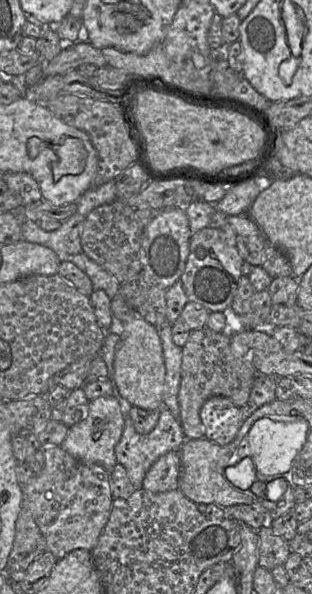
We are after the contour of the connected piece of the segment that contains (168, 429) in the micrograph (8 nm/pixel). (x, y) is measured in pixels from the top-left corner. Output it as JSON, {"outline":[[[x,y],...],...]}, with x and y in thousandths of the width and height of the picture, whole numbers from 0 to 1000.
{"outline":[[[378,670],[378,673],[397,702],[397,724],[385,742],[369,751],[372,776],[401,786],[420,813],[433,825],[442,825],[455,823],[458,808],[471,793],[506,771],[545,759],[577,758],[599,739],[574,707],[532,685],[516,687],[506,710],[481,729],[465,732],[439,729],[413,700],[423,682],[401,672]]]}

